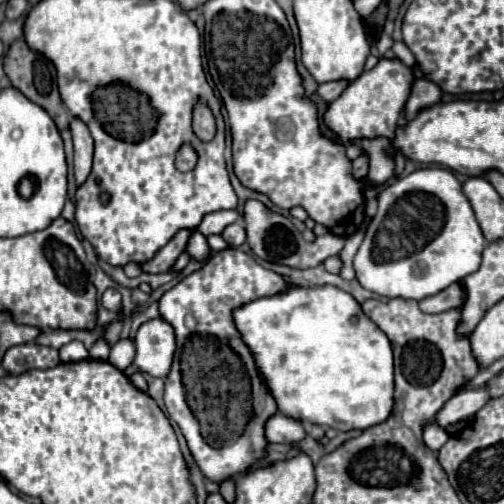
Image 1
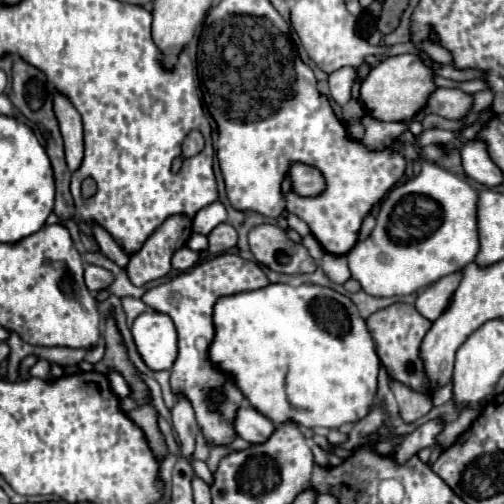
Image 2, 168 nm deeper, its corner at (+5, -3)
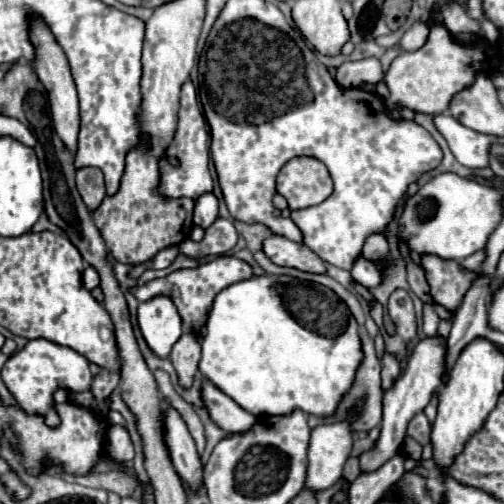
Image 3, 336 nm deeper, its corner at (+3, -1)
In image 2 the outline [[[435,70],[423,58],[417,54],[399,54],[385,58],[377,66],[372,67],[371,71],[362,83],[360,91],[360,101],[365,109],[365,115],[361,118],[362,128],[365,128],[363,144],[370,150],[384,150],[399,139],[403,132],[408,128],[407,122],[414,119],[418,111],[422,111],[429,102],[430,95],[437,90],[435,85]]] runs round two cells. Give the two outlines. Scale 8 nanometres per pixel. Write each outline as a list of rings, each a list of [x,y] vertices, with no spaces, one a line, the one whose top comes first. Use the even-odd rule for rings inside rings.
[[[399,54],[385,58],[371,71],[362,83],[360,101],[373,118],[385,122],[409,122],[429,102],[430,95],[437,90],[435,70],[417,54]]]
[[[365,112],[361,118],[362,128],[365,128],[363,144],[370,150],[384,150],[399,139],[408,128],[407,122],[385,122],[373,118],[371,114]]]

